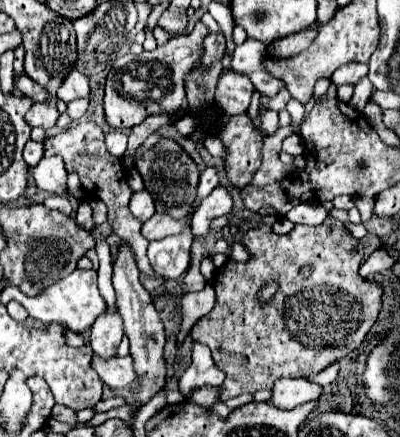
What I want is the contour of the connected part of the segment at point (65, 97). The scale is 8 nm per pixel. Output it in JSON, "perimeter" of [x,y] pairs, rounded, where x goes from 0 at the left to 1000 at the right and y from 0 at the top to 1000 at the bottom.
{"perimeter":[[[180,162],[155,185],[155,195],[145,204],[145,227],[155,227],[160,236],[175,236],[180,227],[195,227],[195,222],[225,222],[220,176],[205,172],[200,162]]]}

